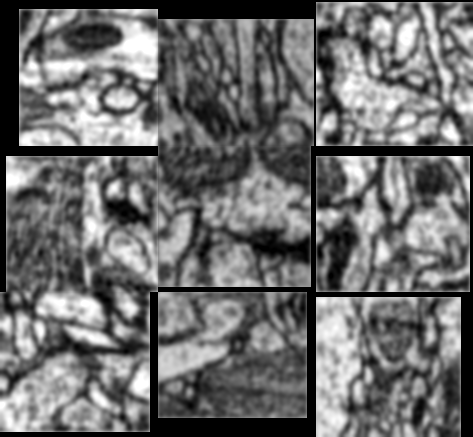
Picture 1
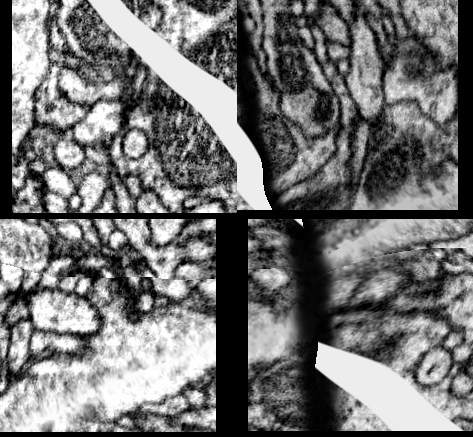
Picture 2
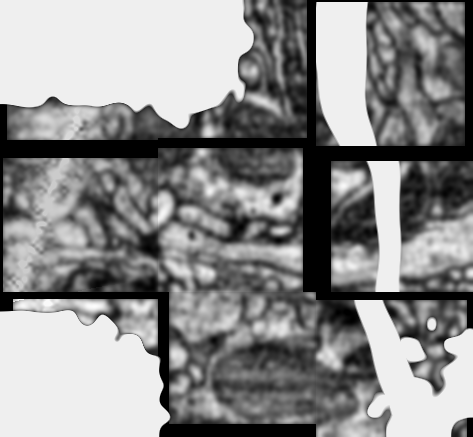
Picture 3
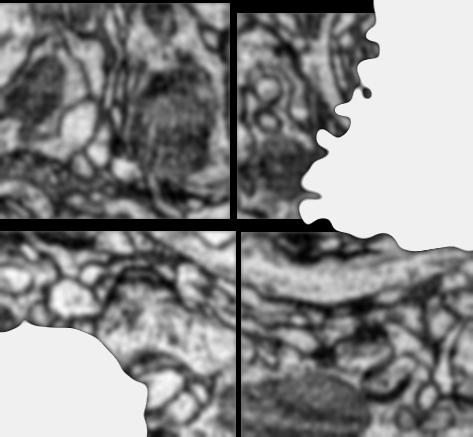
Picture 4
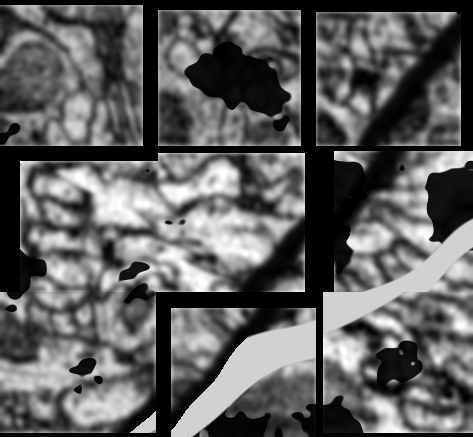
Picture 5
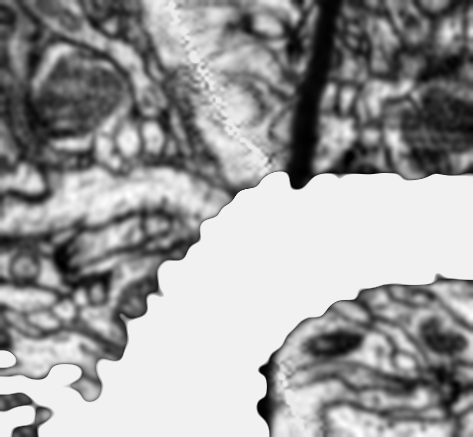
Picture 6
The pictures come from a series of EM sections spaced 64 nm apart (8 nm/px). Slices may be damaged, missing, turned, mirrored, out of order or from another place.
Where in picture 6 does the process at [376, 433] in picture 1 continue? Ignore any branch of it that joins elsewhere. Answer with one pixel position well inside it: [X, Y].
[104, 151]

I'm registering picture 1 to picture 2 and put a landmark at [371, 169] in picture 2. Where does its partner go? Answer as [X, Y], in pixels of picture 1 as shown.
[417, 179]

